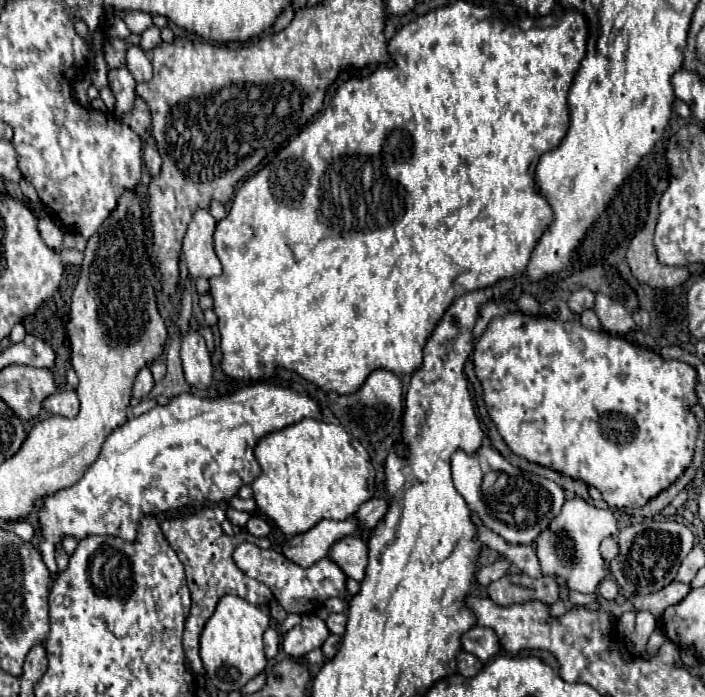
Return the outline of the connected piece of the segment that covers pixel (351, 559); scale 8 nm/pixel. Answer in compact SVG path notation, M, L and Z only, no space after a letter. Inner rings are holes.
M348 536L336 542L328 554L348 578L354 578L356 582L362 582L366 576L368 566L368 546L358 536Z

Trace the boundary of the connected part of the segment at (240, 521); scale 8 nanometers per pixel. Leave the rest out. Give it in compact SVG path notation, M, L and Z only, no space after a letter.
M228 508L228 510L226 510L226 516L228 516L228 520L230 520L234 526L240 526L240 528L244 528L246 522L248 522L248 518L250 518L248 512L240 512L240 510L234 510L234 508Z

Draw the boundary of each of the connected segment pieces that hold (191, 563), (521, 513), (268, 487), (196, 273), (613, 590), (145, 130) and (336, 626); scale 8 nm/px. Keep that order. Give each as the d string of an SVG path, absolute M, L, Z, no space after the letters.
M216 504L216 506L210 506L208 510L204 510L200 514L186 516L186 518L174 516L174 518L168 518L160 524L168 544L174 548L180 562L184 564L186 582L188 582L190 596L192 596L192 608L190 608L190 616L186 620L182 642L184 642L184 654L186 654L188 666L194 674L204 674L204 666L202 666L202 660L200 660L200 654L198 654L198 640L200 640L200 634L204 630L206 620L212 616L212 612L214 612L214 608L216 608L216 604L222 596L232 594L232 596L244 598L248 604L254 604L254 606L266 606L272 600L272 592L262 582L248 578L232 562L232 550L240 542L252 542L260 548L270 548L270 540L268 538L256 538L256 536L248 534L246 530L238 532L236 536L226 536L220 528L224 518L226 516L224 516L222 508Z
M482 446L474 454L456 450L452 454L452 478L472 514L478 516L488 530L502 536L510 544L532 544L560 514L566 502L564 490L556 482L530 472L526 472L524 490L524 472L504 460L490 446Z
M304 418L298 424L286 426L260 438L254 448L254 456L262 468L262 474L250 484L254 490L256 506L266 516L270 516L288 536L308 532L320 520L346 520L374 496L374 468L370 464L368 452L358 446L340 424Z
M198 210L192 218L192 222L188 224L188 230L184 234L182 240L182 254L188 266L188 272L192 278L212 278L212 276L220 276L222 274L222 264L214 252L214 228L216 228L216 220L210 216L210 212L206 210Z
M604 578L598 586L598 596L604 598L604 600L616 600L616 596L618 596L616 582L612 578Z
M136 98L134 110L122 118L142 140L148 140L152 134L152 112L142 98Z
M330 614L328 620L326 620L326 626L332 634L342 636L344 630L346 630L346 614Z

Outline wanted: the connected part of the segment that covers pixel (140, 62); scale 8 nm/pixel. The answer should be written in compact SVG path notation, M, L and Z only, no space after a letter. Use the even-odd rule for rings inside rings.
M130 46L126 52L126 60L126 66L136 82L148 82L152 78L152 64L140 46Z

